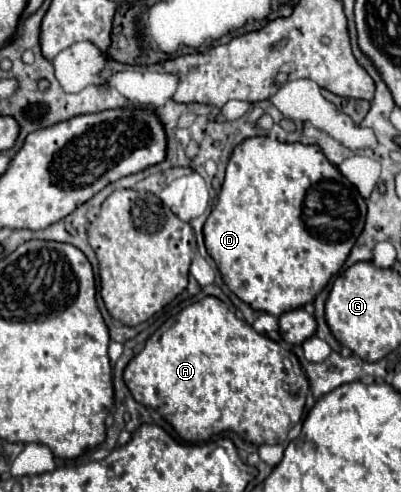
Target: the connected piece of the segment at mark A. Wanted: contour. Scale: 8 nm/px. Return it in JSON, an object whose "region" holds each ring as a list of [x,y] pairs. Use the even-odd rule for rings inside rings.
{"region":[[[205,297],[205,299],[201,299],[201,301],[197,301],[197,303],[189,305],[189,307],[185,307],[183,311],[179,311],[175,317],[167,319],[167,321],[147,339],[145,349],[143,349],[139,355],[135,355],[135,357],[129,361],[129,365],[125,367],[125,383],[127,383],[131,395],[135,397],[137,403],[147,405],[147,407],[159,411],[159,413],[173,425],[173,429],[175,429],[185,441],[195,443],[195,441],[205,441],[205,439],[209,439],[211,435],[221,433],[221,431],[235,431],[239,437],[243,437],[243,439],[249,441],[249,443],[255,443],[255,445],[271,443],[271,445],[273,445],[273,443],[285,443],[285,441],[287,441],[287,435],[289,435],[291,427],[297,425],[299,419],[301,419],[301,415],[303,415],[305,397],[307,397],[307,391],[309,391],[309,381],[307,381],[305,373],[301,371],[299,359],[293,359],[293,361],[291,361],[291,371],[289,371],[289,369],[285,367],[285,357],[287,357],[287,353],[283,353],[283,347],[281,347],[279,343],[275,343],[273,339],[257,333],[251,325],[247,325],[247,323],[241,321],[241,319],[237,319],[237,315],[235,315],[231,309],[227,309],[223,301],[219,301],[217,297]]]}

